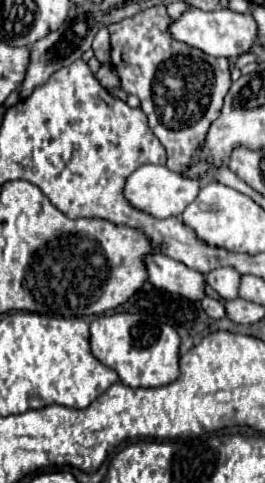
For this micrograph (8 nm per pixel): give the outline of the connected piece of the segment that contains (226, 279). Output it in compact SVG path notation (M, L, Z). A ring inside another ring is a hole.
M219 267L213 269L211 273L205 275L207 283L223 297L223 299L233 299L237 297L237 289L239 289L239 271L233 267Z

